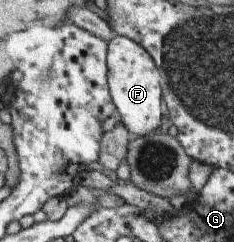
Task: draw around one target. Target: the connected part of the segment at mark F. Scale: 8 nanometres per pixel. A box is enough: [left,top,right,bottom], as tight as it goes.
[107,36,162,139]

